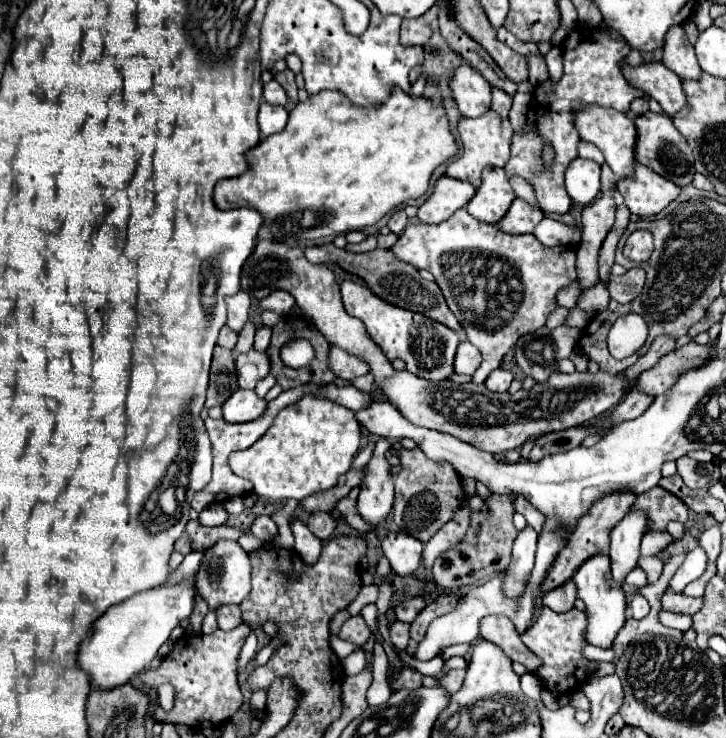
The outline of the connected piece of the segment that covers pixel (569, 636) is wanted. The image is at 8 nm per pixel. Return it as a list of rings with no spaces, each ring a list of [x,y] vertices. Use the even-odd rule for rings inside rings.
[[[542,608],[540,610],[540,616],[534,620],[534,624],[522,634],[522,642],[538,656],[542,658],[542,666],[540,670],[536,672],[536,676],[540,678],[540,682],[554,694],[558,696],[562,690],[560,690],[560,678],[566,678],[566,676],[572,676],[580,666],[588,666],[588,662],[580,656],[580,650],[584,644],[584,624],[586,624],[586,616],[584,612],[572,608],[564,614],[552,614],[550,608]]]

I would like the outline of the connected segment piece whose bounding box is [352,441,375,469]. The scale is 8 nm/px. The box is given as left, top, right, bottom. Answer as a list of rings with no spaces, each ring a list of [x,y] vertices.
[[[371,441],[360,453],[356,455],[353,460],[352,467],[355,469],[360,469],[368,464],[372,452],[374,451],[375,442]]]

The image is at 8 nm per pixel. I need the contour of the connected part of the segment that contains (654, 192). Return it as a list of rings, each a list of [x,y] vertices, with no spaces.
[[[636,164],[630,180],[618,182],[618,190],[628,210],[640,218],[660,214],[680,194],[680,186],[656,176],[656,172],[644,168],[642,164]]]

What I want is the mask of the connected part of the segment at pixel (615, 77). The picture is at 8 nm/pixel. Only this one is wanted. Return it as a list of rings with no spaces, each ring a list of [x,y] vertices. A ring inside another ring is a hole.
[[[580,26],[576,30],[570,30],[560,48],[562,48],[564,74],[558,82],[552,82],[548,78],[546,82],[534,86],[532,100],[526,112],[526,126],[522,132],[514,132],[512,156],[508,164],[504,166],[504,172],[508,178],[520,176],[532,186],[536,202],[540,210],[544,210],[546,214],[552,214],[552,212],[564,214],[571,207],[571,198],[564,186],[564,168],[572,162],[572,158],[578,156],[576,148],[578,148],[580,136],[574,130],[574,126],[566,126],[566,110],[572,112],[572,110],[582,110],[586,106],[596,104],[604,108],[614,108],[618,112],[628,112],[632,100],[648,98],[644,90],[634,88],[624,78],[618,66],[618,62],[630,52],[628,44],[620,38],[614,38],[610,32],[604,32],[604,28]],[[544,146],[550,146],[554,150],[552,166],[546,166],[542,160]]]

